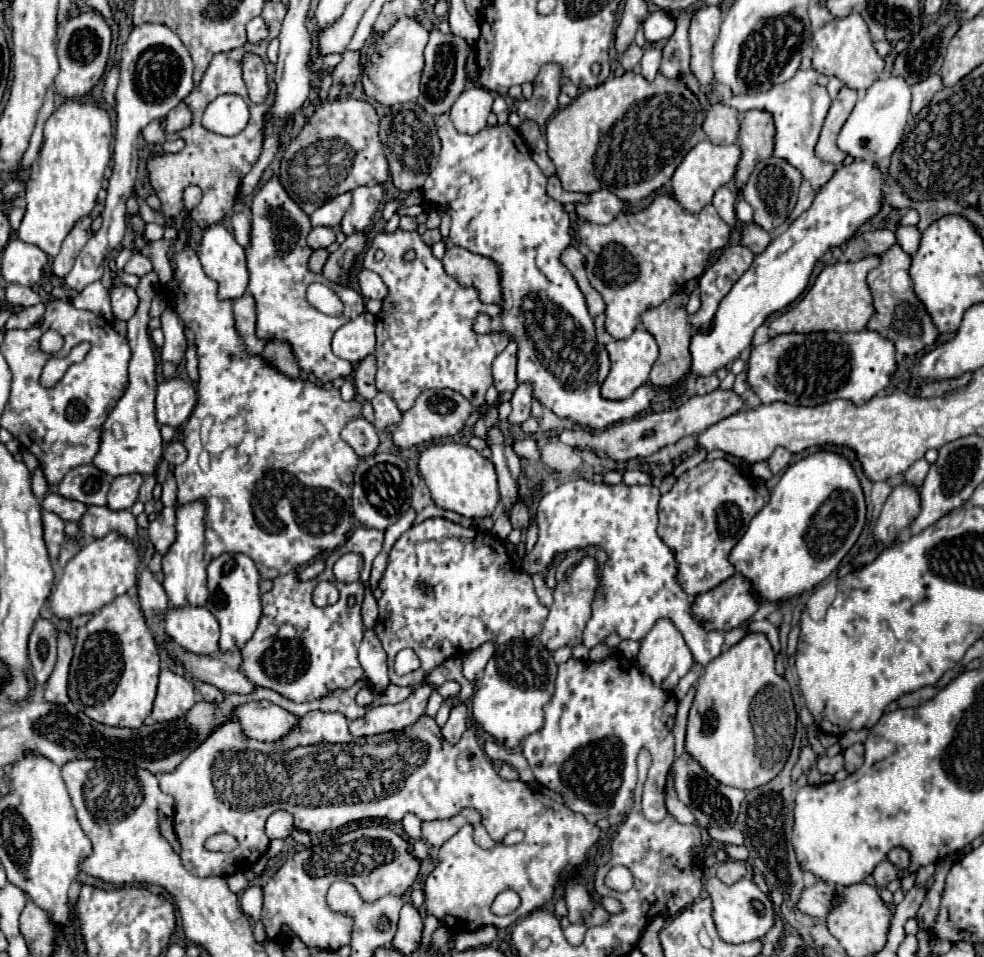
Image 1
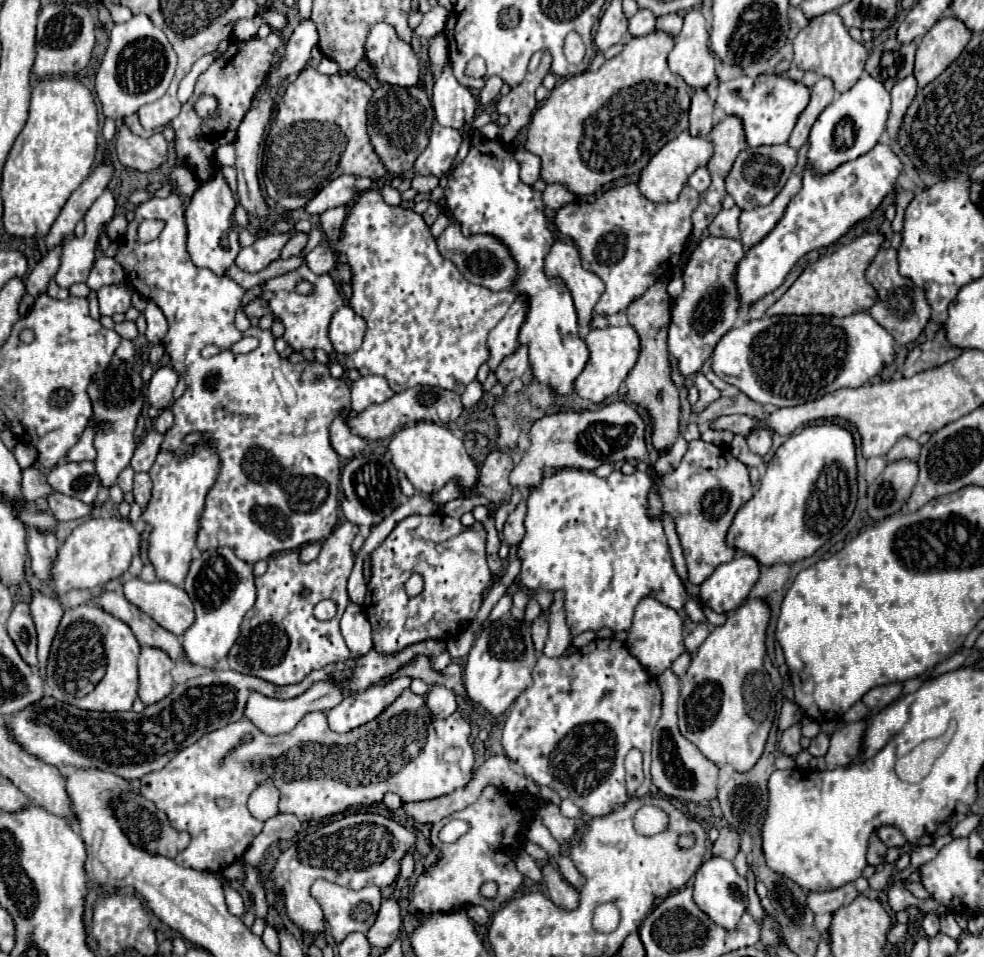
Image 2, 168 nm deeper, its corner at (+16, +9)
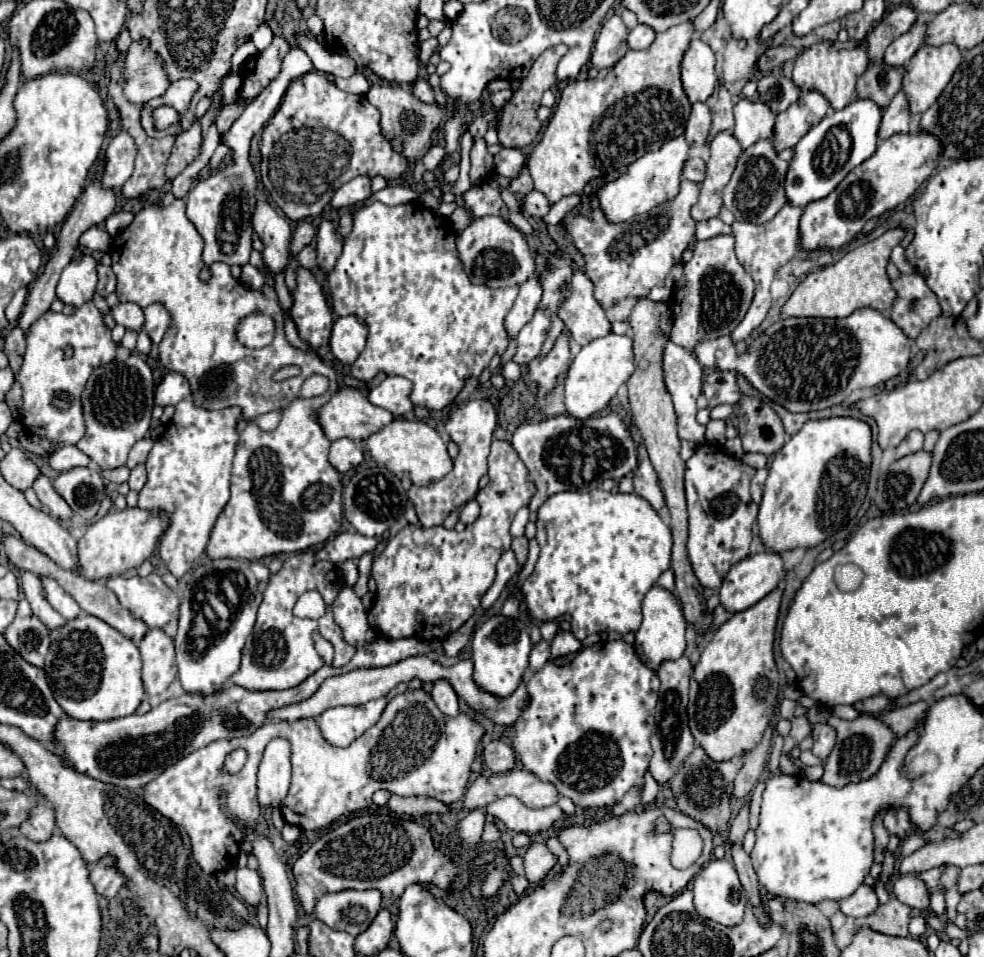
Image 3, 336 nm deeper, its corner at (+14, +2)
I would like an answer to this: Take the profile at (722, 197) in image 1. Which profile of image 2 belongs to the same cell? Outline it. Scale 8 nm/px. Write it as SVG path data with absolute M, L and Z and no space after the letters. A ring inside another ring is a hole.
M698 168L698 170L690 176L688 184L690 184L694 190L698 190L700 194L702 194L704 190L708 190L708 186L710 186L710 174L708 174L708 170L706 170L706 168Z

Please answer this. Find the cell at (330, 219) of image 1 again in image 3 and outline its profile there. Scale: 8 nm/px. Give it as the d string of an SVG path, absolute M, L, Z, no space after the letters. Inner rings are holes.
M354 177L354 181L348 181L346 185L342 185L334 197L332 197L332 207L342 209L342 207L354 207L362 201L366 201L372 195L370 189L372 181L370 177Z

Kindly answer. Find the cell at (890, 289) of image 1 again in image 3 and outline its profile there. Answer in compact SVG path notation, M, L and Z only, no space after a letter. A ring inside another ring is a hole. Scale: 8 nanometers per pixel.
M902 275L892 281L898 297L892 307L892 321L910 337L916 339L922 329L928 327L932 319L936 319L942 309L938 305L938 297L934 297L932 289L926 285L922 275Z

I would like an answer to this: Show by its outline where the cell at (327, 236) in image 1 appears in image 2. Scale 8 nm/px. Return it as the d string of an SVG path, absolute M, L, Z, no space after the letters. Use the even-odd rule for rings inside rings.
M290 228L288 232L274 232L264 238L258 238L250 248L240 250L236 258L236 266L244 272L260 272L270 262L280 258L280 250L288 242L288 238L292 238L292 234L296 234L296 228Z

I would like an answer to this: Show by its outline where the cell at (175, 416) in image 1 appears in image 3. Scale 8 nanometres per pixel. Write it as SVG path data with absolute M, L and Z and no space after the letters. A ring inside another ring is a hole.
M168 373L162 383L156 387L156 405L176 405L178 401L190 397L190 385L184 375Z

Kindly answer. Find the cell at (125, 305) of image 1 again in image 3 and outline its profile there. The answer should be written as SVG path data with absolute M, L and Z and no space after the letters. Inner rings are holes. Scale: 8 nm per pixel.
M118 303L116 307L112 307L112 315L114 315L114 321L124 325L126 329L140 333L144 327L144 311L136 303Z

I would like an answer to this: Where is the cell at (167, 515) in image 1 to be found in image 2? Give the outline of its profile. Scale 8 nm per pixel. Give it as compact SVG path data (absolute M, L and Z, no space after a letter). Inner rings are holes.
M138 472L134 476L134 498L136 498L136 504L140 504L140 508L144 510L144 506L148 506L148 502L150 502L150 496L152 496L150 474L148 472Z

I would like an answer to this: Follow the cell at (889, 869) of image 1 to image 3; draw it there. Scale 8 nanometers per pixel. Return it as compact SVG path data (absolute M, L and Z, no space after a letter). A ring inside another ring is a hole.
M876 813L872 827L874 827L874 839L876 839L874 861L876 861L876 863L882 863L884 853L886 853L886 845L888 845L888 833L886 833L886 827L882 825L882 813Z

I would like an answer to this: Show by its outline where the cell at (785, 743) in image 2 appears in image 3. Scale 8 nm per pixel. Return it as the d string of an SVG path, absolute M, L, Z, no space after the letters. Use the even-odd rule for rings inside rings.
M804 715L802 717L794 717L792 719L792 729L790 729L788 737L784 739L784 753L790 753L790 749L800 745L800 741L806 739L810 733L812 733L812 725L810 725L808 717L804 717Z

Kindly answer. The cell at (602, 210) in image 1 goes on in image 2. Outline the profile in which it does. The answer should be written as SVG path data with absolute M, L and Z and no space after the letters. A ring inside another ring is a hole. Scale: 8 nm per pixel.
M550 184L544 194L542 194L542 200L548 208L552 210L560 210L564 206L568 206L568 202L574 202L576 200L576 194L572 194L568 190L568 186L564 184Z

